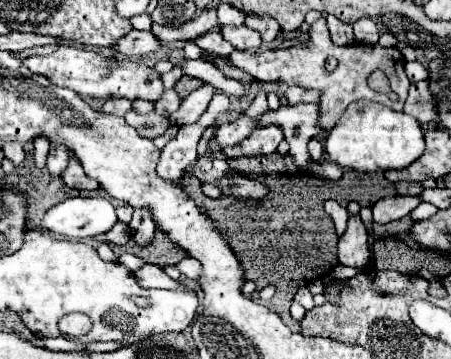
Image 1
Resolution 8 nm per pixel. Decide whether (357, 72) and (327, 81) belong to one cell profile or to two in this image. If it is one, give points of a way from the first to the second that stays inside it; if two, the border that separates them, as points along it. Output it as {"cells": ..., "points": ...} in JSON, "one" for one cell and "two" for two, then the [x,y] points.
{"cells":"one","points":[[342,78]]}

